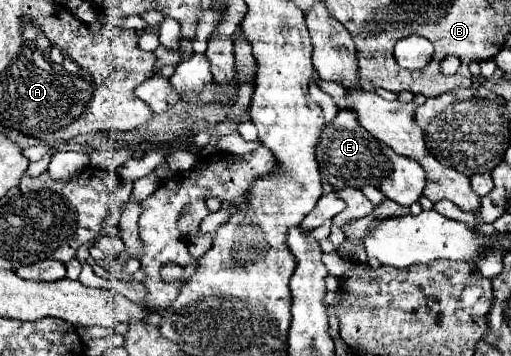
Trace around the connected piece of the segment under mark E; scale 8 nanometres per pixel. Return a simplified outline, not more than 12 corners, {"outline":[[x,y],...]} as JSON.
{"outline":[[339,111],[317,145],[323,179],[375,185],[403,207],[427,183],[397,155]]}

